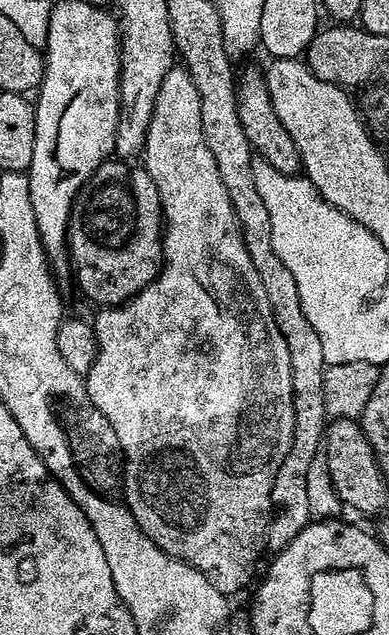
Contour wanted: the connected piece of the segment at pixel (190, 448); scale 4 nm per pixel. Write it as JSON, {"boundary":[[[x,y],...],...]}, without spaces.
{"boundary":[[[174,65],[173,69],[167,72],[167,76],[163,76],[163,84],[159,84],[159,96],[155,96],[155,108],[145,137],[144,158],[143,168],[151,176],[161,201],[163,219],[161,273],[134,298],[127,299],[119,306],[107,306],[96,311],[97,319],[92,319],[91,325],[97,341],[97,355],[88,374],[83,378],[85,393],[88,405],[103,412],[103,416],[111,420],[111,428],[115,428],[115,436],[119,436],[119,444],[125,457],[123,502],[135,516],[139,528],[143,528],[143,532],[151,536],[154,546],[167,552],[172,558],[183,560],[193,569],[203,572],[207,580],[211,580],[211,584],[219,588],[221,594],[234,596],[233,594],[239,593],[252,580],[257,557],[260,556],[261,550],[266,549],[265,529],[268,528],[275,510],[273,504],[275,472],[279,472],[279,464],[283,464],[295,432],[291,354],[287,352],[287,340],[283,332],[279,332],[279,324],[275,324],[275,316],[271,312],[271,303],[267,300],[263,280],[259,280],[259,272],[255,272],[255,264],[251,264],[251,256],[245,247],[241,225],[231,204],[231,196],[227,196],[227,184],[223,184],[219,176],[219,167],[215,165],[215,156],[211,148],[207,148],[199,116],[199,88],[195,88],[195,80],[191,80],[184,65]]]}

